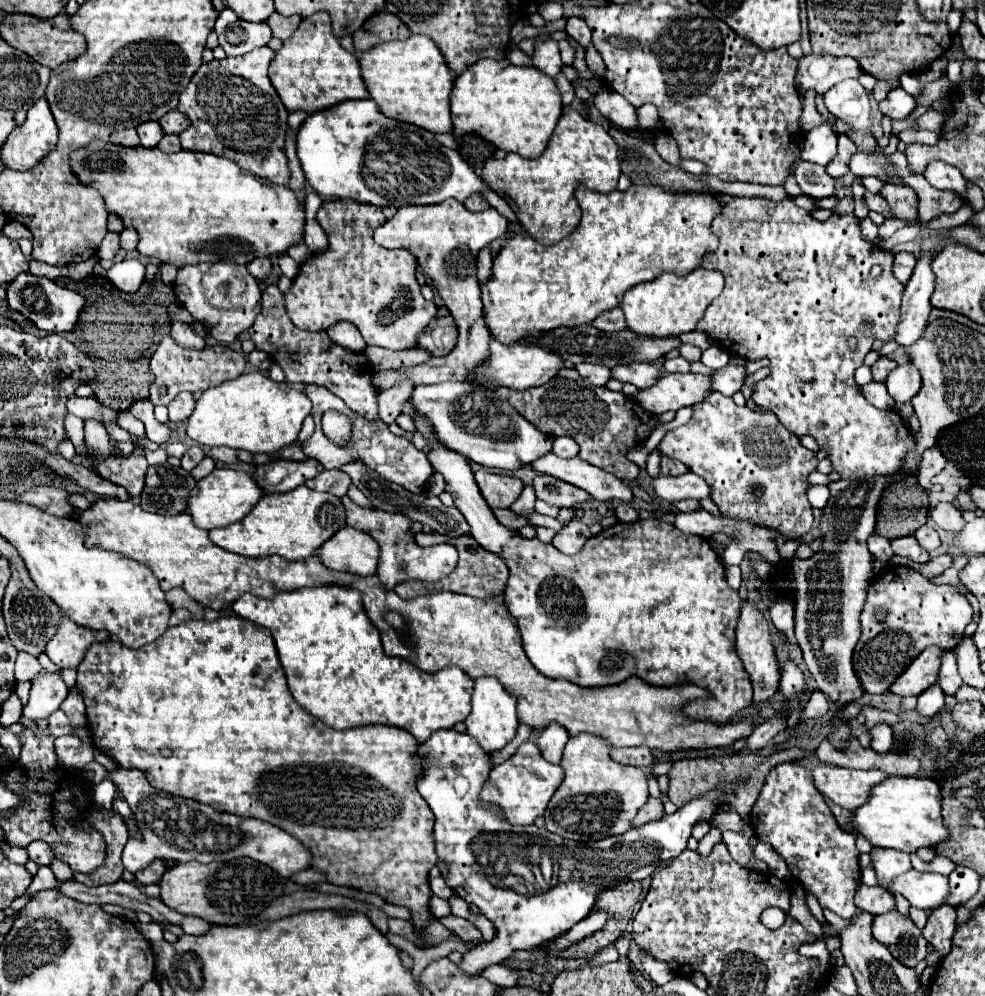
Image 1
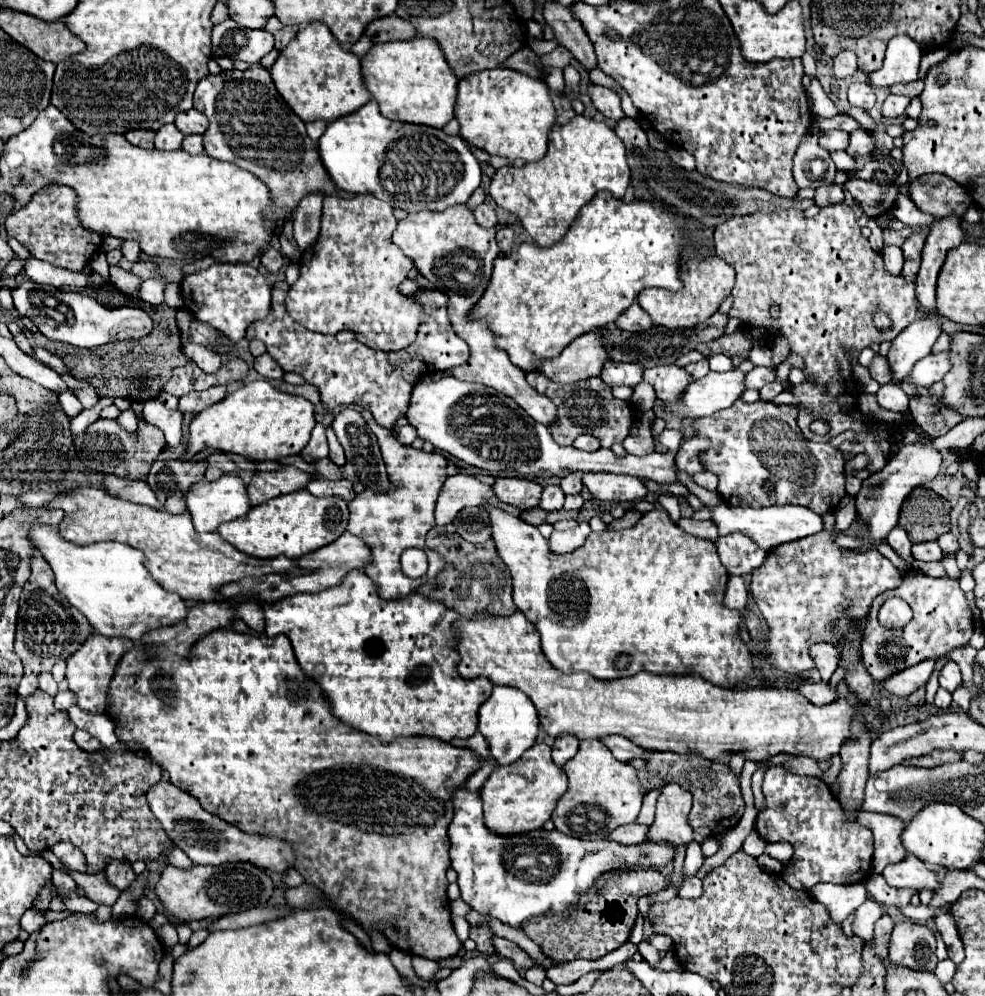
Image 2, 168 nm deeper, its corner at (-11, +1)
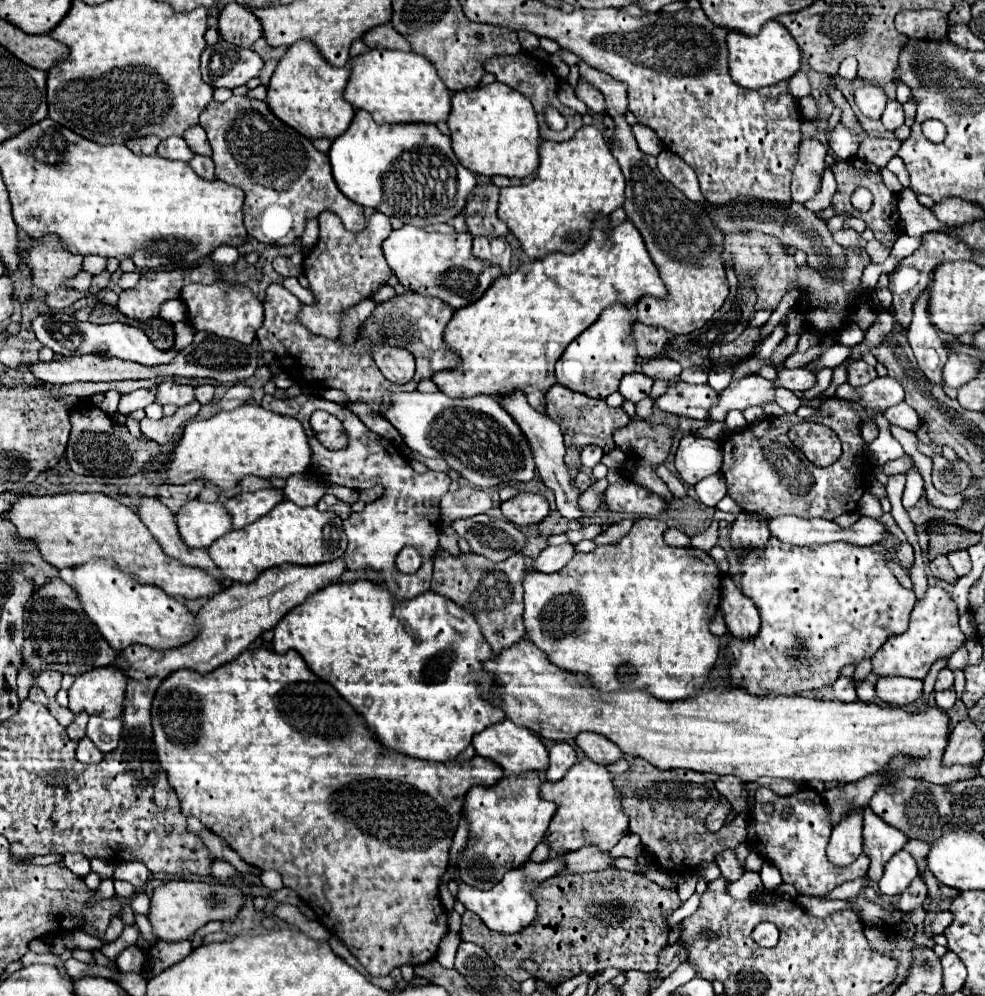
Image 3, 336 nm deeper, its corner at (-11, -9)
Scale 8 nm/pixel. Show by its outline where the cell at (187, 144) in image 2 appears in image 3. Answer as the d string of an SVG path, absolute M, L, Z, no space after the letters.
M195 154L193 160L189 162L191 168L205 180L213 180L215 174L213 174L213 160L211 156L201 156L201 154Z

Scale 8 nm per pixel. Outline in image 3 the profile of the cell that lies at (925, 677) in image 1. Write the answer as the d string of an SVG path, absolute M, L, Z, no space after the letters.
M879 678L875 684L877 696L891 706L907 706L921 698L923 680L907 680L907 678Z

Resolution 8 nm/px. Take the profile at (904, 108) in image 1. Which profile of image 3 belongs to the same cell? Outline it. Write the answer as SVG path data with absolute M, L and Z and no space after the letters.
M897 100L887 102L887 108L885 108L883 116L881 116L881 122L883 122L883 126L887 130L897 130L903 124L903 108L901 108L901 104Z

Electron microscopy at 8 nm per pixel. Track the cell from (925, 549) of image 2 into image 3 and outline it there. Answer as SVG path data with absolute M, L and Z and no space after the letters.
M937 556L935 560L931 560L929 568L931 568L933 576L937 576L937 578L943 578L943 580L947 580L947 582L955 582L955 580L957 580L953 568L951 568L949 562L947 562L947 556Z

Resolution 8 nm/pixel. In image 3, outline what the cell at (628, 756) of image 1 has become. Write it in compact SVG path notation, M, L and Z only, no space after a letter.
M581 732L577 738L575 738L577 746L591 758L595 760L597 764L613 764L617 760L623 758L623 752L617 744L613 744L611 740L599 736L599 734L593 734L593 732Z

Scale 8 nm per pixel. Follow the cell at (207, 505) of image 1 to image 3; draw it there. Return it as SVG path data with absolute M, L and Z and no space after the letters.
M199 498L183 504L175 516L183 542L191 548L209 548L217 538L227 534L231 526L231 514L221 502L201 502Z

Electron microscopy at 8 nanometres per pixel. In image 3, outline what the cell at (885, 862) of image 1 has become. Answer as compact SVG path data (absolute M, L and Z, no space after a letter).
M865 808L865 822L863 822L863 852L871 858L871 866L867 876L875 882L883 876L885 864L891 860L893 854L903 850L907 844L907 836L889 824L883 824L879 816L875 816L869 808Z

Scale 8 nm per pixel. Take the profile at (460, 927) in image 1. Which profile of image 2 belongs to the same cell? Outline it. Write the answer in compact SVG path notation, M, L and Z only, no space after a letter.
M495 936L495 938L493 938L493 944L495 944L497 952L499 952L503 958L511 960L517 968L533 968L533 966L541 966L539 962L531 960L531 958L529 958L529 954L527 954L527 952L523 952L517 944L513 944L513 942L505 940L505 938Z

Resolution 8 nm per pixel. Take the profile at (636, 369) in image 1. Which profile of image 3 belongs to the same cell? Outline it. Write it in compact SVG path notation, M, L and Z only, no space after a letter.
M677 380L667 386L665 394L655 400L657 408L669 414L705 420L707 408L715 402L717 392L709 384L687 384Z

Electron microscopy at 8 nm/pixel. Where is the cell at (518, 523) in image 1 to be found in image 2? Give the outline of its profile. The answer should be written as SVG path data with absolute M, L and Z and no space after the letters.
M531 508L531 510L525 510L525 512L521 514L521 518L523 518L525 522L529 522L531 526L539 526L539 524L547 522L547 512L545 512L543 508Z

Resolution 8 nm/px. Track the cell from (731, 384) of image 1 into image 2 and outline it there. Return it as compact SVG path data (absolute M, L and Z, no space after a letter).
M757 366L745 376L745 386L753 388L753 390L761 390L765 384L775 382L775 376L777 376L775 368L761 368L761 366Z

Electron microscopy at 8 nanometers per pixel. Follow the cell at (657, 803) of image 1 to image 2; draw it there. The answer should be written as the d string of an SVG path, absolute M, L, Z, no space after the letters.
M627 824L627 826L621 826L615 832L611 832L607 838L615 840L615 842L619 842L623 846L635 846L635 844L639 844L639 840L647 838L647 830L649 830L649 826Z

